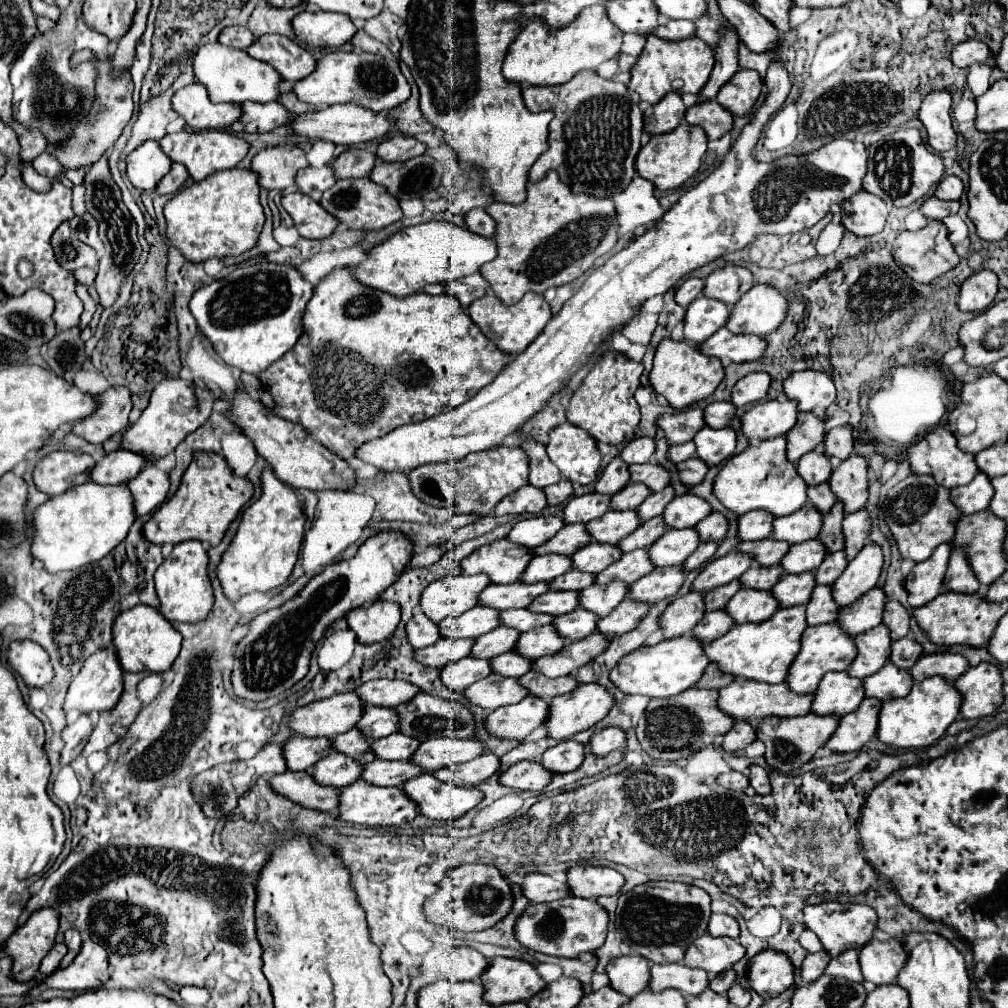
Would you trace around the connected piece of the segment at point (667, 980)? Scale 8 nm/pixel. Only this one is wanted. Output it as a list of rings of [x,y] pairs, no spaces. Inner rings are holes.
[[[668,963],[668,965],[652,965],[650,969],[650,989],[652,991],[664,991],[664,989],[678,989],[684,995],[698,995],[708,989],[708,973],[686,967],[682,963]]]

